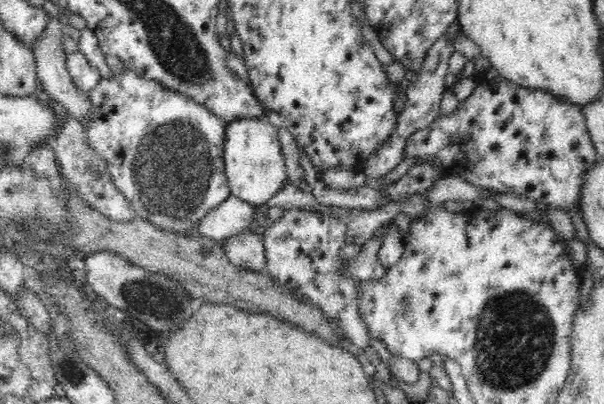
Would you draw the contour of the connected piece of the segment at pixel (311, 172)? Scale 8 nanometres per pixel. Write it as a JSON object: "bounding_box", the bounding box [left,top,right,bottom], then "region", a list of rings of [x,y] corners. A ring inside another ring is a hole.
{"bounding_box":[297,146,388,210],"region":[[[297,146],[299,150],[299,163],[304,170],[306,183],[312,187],[312,195],[316,201],[328,207],[344,207],[348,209],[373,210],[386,206],[388,199],[380,191],[370,188],[370,186],[360,186],[352,190],[331,190],[322,178],[322,174],[316,171],[316,167],[310,161],[310,157],[304,153],[304,149]]]}

